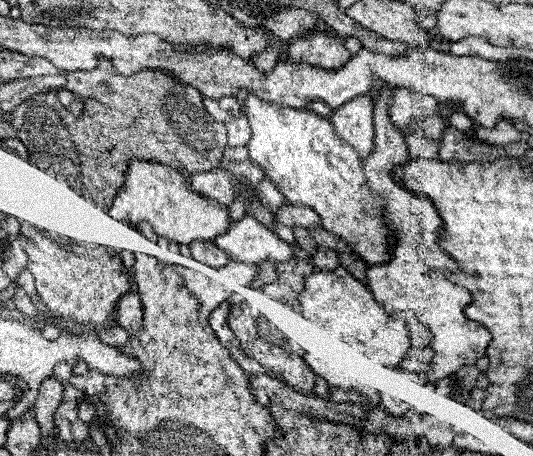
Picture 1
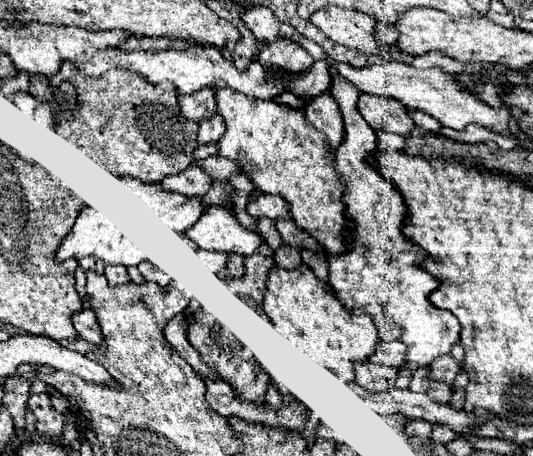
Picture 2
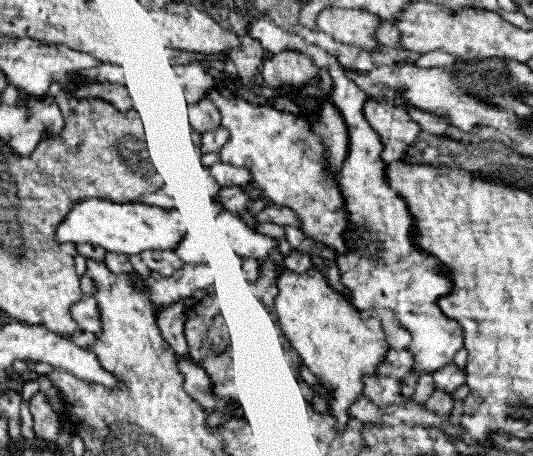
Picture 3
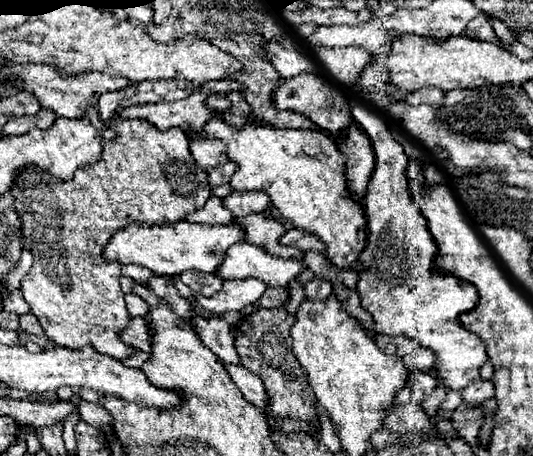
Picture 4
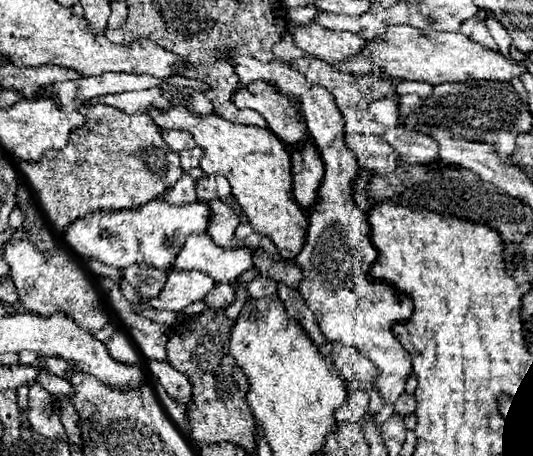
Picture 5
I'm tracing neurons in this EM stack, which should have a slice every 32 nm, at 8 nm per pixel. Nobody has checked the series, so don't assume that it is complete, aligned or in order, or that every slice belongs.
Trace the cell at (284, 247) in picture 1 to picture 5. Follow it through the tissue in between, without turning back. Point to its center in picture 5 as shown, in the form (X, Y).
(195, 252)

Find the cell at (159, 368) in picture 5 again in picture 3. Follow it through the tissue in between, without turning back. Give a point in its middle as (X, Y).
(196, 382)

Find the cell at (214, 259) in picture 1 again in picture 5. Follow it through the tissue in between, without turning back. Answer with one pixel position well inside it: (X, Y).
(149, 283)

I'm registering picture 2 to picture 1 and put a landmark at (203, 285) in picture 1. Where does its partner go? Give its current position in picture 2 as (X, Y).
(156, 299)

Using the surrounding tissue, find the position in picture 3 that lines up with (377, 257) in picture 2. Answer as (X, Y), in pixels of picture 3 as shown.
(385, 258)

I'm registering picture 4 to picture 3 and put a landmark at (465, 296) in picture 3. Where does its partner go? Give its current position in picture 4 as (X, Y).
(489, 311)

